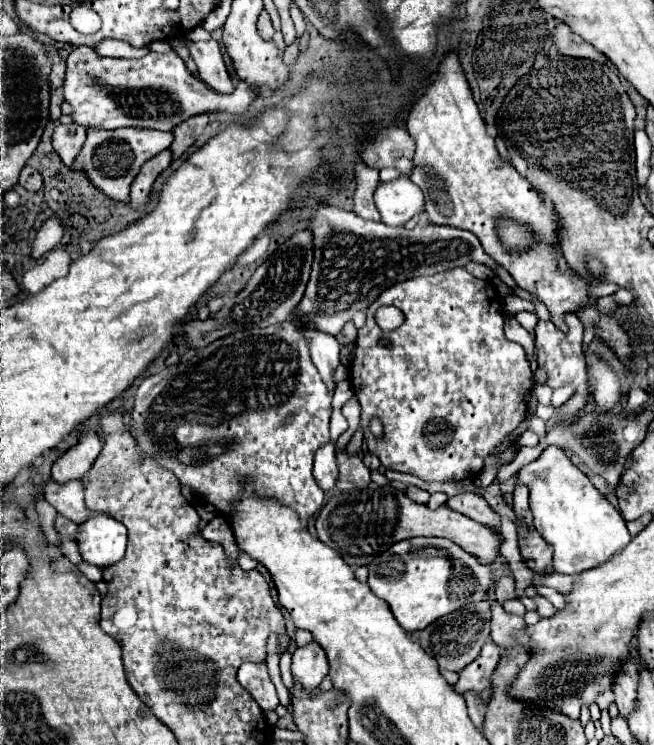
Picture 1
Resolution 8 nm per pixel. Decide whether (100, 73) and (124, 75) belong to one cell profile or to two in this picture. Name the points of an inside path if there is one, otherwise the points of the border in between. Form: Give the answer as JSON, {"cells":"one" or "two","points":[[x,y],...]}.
{"cells":"one","points":[[123,76]]}

